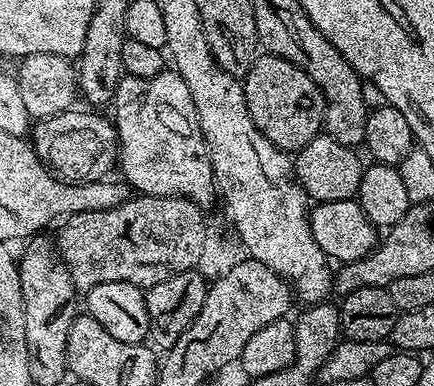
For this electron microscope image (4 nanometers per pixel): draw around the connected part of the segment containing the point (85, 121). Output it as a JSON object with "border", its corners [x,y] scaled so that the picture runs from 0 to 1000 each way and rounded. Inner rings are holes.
{"border":[[[161,285],[106,311],[85,311],[71,332],[71,370],[94,422],[106,427],[124,459],[152,477],[198,477],[212,466],[237,466],[263,443],[274,415],[270,334],[258,308],[221,301],[221,288],[177,290]]]}

